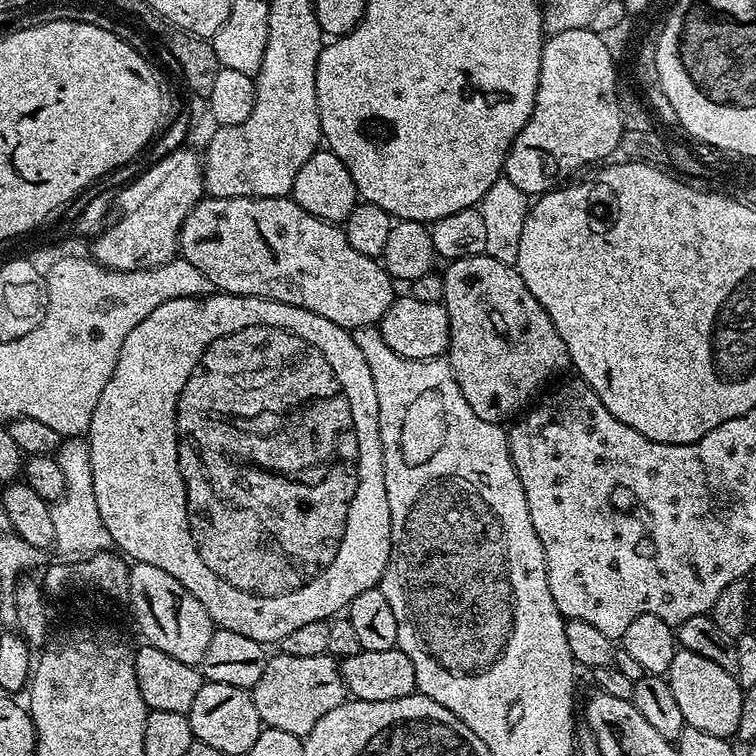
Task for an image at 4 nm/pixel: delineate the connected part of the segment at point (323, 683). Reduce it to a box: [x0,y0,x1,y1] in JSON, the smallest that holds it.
[250,654,346,738]

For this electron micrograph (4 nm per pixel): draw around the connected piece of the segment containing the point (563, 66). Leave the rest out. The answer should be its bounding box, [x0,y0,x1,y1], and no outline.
[502,27,624,198]

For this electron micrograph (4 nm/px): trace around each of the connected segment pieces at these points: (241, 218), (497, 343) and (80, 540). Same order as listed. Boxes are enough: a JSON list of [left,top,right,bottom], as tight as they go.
[[178,196,394,330],[443,254,570,423],[51,439,113,554]]

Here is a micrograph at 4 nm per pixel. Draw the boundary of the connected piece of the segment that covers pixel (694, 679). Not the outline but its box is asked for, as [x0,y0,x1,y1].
[666,648,745,738]

